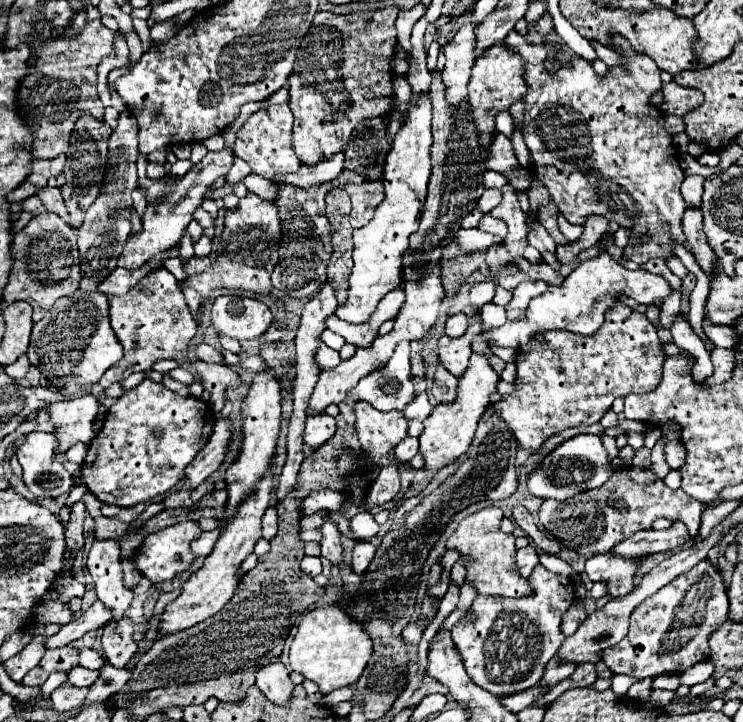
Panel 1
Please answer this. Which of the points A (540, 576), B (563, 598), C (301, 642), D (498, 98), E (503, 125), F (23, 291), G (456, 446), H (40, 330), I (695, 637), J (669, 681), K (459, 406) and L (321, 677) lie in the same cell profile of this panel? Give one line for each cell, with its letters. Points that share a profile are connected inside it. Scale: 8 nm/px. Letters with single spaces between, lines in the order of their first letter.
A B
C L
D
E
F
G K
H
I
J

